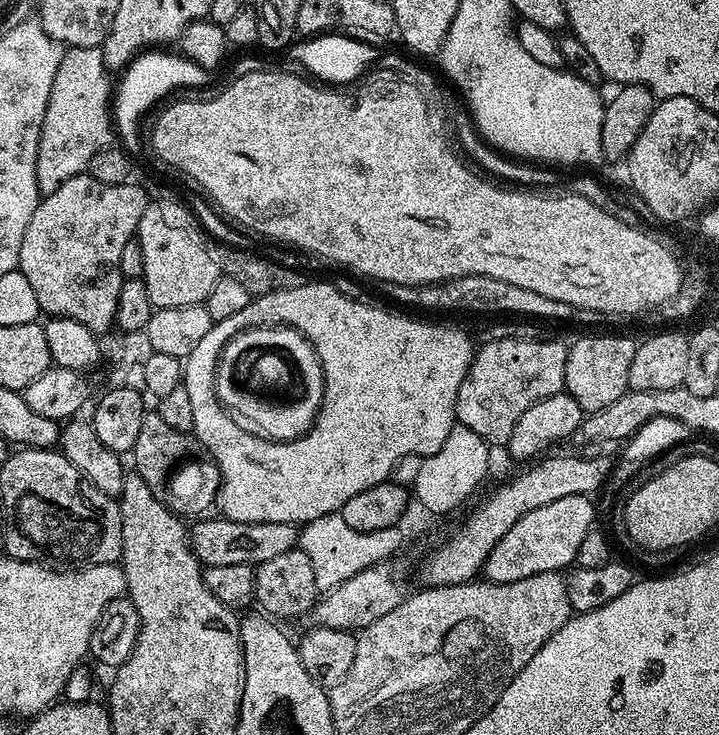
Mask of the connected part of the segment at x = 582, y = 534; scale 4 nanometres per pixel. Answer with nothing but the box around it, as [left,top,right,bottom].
[483,496,596,584]

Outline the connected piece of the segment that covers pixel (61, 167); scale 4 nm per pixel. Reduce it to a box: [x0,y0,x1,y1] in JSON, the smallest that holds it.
[34,48,114,193]

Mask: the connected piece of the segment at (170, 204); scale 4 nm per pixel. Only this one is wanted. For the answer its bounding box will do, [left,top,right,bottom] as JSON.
[136,199,221,309]

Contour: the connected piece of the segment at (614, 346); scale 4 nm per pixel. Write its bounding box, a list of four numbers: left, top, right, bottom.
[564,336,637,414]

